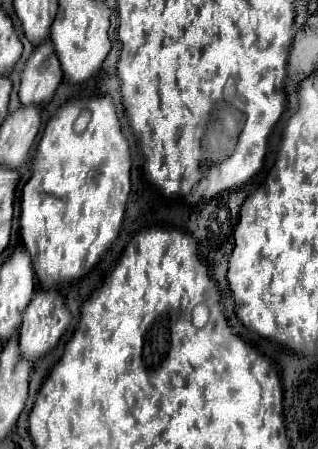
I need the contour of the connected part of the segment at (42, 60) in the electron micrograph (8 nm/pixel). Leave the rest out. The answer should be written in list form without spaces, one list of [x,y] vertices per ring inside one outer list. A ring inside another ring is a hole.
[[[43,41],[35,45],[31,57],[27,59],[21,71],[21,85],[19,85],[19,99],[23,105],[39,105],[47,103],[55,89],[59,87],[63,77],[59,57],[53,49],[51,41]]]

